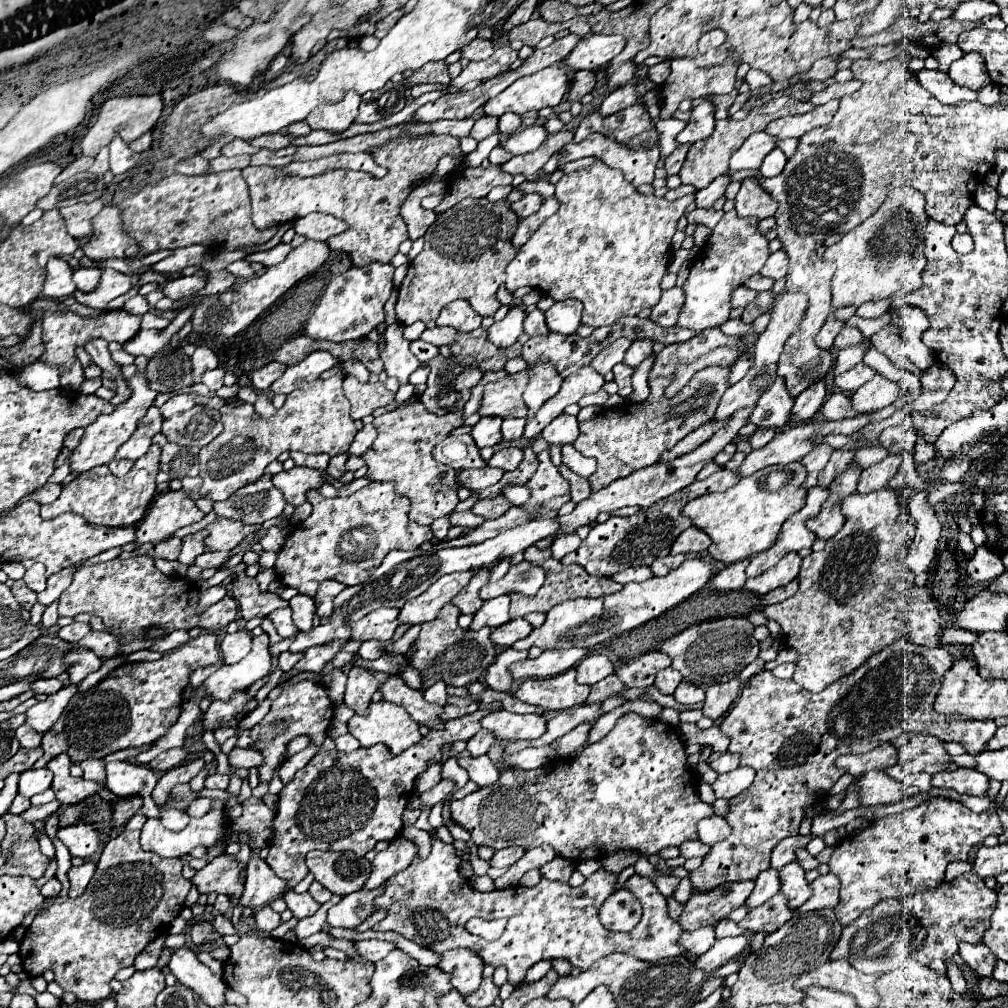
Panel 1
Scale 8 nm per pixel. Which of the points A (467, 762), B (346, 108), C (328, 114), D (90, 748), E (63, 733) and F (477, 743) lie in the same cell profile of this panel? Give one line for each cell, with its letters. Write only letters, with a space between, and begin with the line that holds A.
A
B C
D E
F

